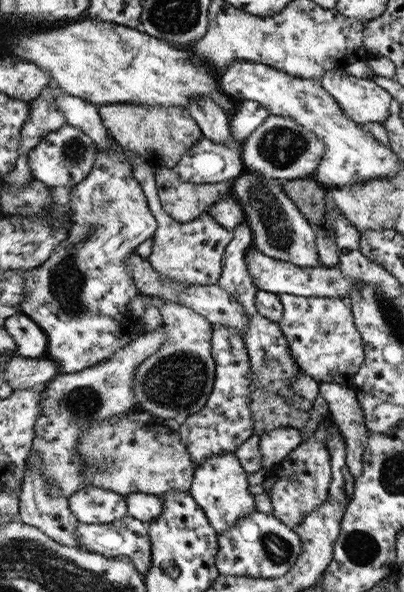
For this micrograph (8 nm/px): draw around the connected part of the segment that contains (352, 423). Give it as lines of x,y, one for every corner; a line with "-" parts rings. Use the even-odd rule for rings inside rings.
320,382
319,395
329,405
331,421
340,429
345,441
347,454
345,462
354,479
362,474
364,462
362,455
366,451
371,431
364,421
362,407
356,398
356,392
349,385

